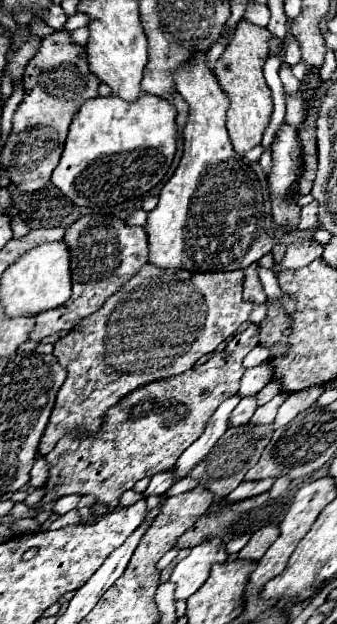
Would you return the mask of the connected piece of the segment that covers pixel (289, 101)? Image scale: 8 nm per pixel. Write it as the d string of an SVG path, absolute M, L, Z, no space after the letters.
M298 91L296 95L290 95L290 97L286 97L286 123L290 123L290 125L300 125L302 121L304 121L304 97L302 97L302 93Z

